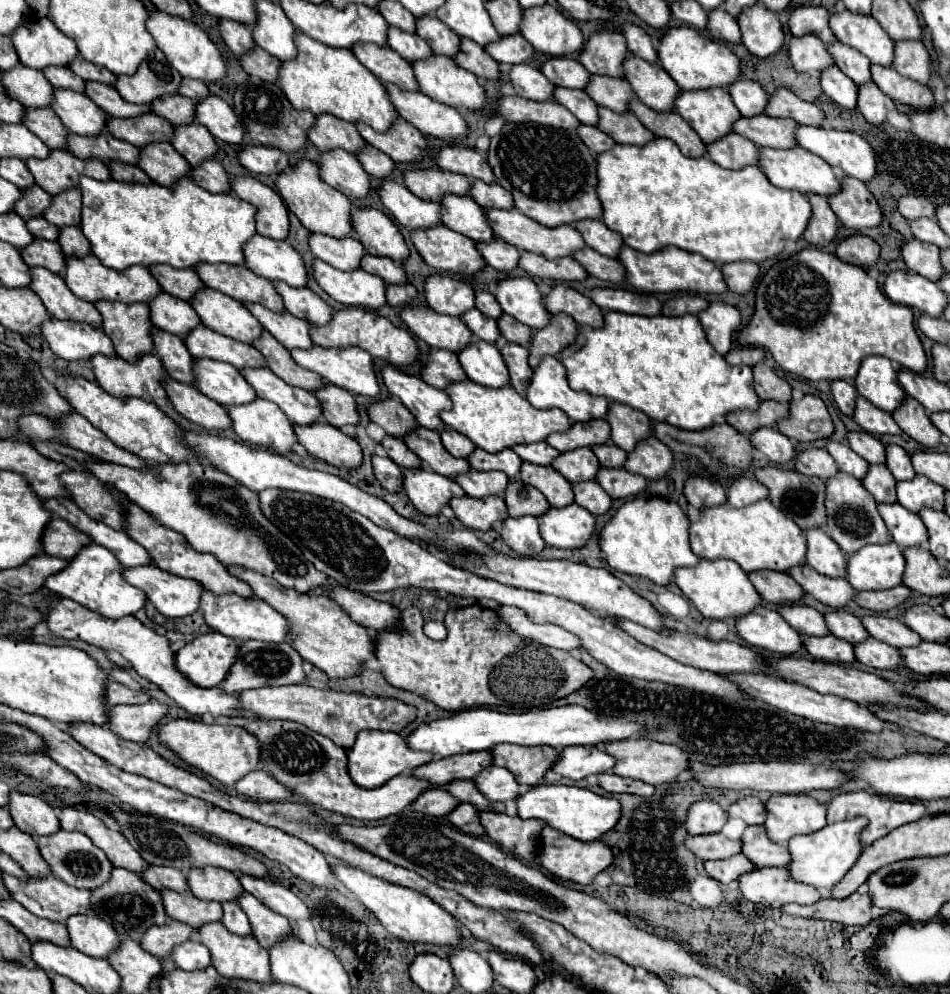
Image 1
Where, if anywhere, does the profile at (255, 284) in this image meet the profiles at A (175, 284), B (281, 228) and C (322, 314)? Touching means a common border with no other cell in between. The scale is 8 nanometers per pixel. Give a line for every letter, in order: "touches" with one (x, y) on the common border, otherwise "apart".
A: touches (198, 276)
B: apart
C: touches (278, 295)

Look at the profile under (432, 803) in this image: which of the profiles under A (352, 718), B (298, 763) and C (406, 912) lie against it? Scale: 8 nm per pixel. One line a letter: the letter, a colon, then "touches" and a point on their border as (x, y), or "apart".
A: apart
B: touches (421, 793)
C: apart

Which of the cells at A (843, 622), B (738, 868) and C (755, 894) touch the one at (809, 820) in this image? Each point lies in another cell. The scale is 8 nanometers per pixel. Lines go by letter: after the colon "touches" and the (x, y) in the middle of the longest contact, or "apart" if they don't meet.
A: apart
B: apart
C: apart

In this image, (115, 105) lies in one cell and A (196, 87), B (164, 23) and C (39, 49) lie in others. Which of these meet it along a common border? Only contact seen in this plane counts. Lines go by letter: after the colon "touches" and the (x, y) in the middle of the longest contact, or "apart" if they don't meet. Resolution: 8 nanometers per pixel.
A: apart
B: apart
C: apart

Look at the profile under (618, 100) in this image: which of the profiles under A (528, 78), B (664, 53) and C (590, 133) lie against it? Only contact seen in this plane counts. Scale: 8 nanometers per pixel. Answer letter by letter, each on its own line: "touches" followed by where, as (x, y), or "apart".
A: apart
B: apart
C: apart

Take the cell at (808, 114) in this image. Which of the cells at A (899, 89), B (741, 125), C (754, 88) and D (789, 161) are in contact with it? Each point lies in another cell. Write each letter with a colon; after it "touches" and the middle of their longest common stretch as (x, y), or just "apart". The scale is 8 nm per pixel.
A: apart
B: touches (781, 117)
C: touches (766, 103)
D: apart

